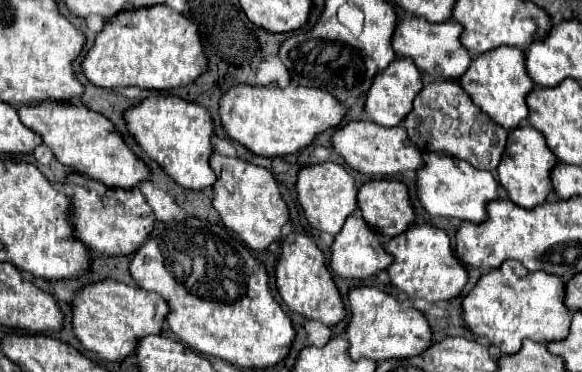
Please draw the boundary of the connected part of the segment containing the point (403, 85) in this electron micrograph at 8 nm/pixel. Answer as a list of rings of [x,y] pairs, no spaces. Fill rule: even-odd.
[[[398,58],[374,78],[374,84],[366,98],[366,116],[380,126],[398,126],[412,110],[412,102],[422,88],[424,78],[422,72],[416,68],[416,64],[410,58]]]

